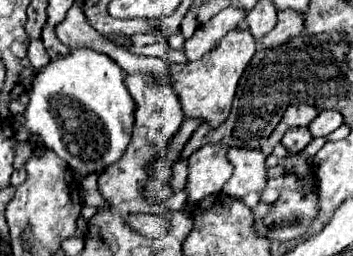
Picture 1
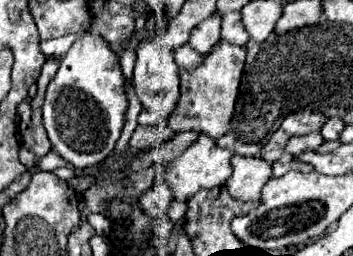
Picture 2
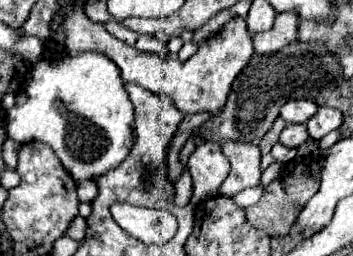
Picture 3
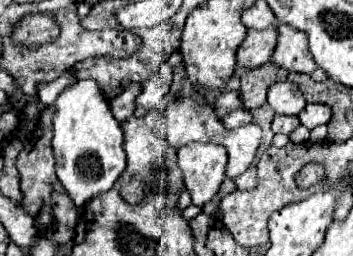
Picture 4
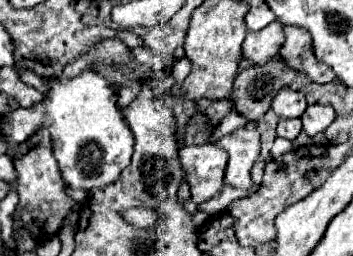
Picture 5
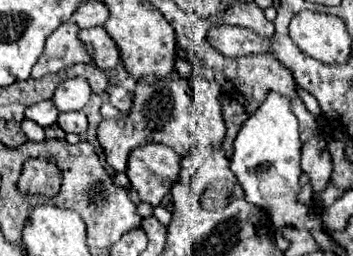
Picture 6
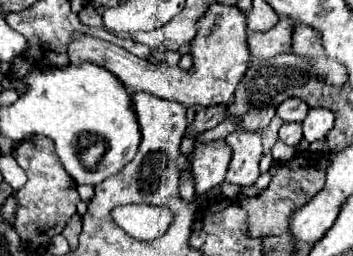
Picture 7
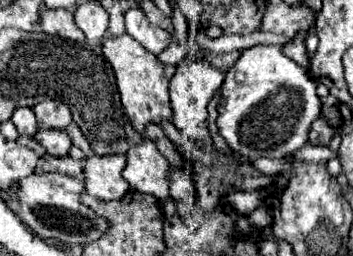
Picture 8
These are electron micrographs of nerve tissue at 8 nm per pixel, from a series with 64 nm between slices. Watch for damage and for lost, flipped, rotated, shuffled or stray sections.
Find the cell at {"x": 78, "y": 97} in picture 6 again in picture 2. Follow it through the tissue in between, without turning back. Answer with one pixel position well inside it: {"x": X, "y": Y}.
{"x": 303, "y": 123}

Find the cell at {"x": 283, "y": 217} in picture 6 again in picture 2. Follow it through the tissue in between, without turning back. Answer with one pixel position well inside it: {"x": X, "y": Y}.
{"x": 86, "y": 108}

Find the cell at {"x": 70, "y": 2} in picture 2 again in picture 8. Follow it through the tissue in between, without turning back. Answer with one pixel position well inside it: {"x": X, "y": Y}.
{"x": 283, "y": 19}

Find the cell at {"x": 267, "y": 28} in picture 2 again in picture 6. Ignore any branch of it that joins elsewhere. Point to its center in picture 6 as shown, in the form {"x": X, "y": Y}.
{"x": 92, "y": 14}

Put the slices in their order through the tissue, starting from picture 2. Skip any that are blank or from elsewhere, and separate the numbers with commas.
2, 8, 1, 3, 7, 5, 4, 6

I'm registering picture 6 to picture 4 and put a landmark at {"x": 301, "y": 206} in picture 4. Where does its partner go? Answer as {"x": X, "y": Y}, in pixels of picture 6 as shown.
{"x": 50, "y": 209}

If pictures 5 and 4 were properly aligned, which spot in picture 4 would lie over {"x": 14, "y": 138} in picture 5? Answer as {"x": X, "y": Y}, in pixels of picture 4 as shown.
{"x": 14, "y": 138}

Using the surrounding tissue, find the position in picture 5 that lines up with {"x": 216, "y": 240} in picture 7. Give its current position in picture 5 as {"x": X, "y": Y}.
{"x": 218, "y": 245}

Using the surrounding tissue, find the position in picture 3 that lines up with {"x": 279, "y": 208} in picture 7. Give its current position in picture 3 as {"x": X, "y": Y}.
{"x": 275, "y": 210}

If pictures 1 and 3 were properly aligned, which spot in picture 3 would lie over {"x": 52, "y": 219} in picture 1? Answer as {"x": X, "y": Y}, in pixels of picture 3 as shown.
{"x": 51, "y": 217}

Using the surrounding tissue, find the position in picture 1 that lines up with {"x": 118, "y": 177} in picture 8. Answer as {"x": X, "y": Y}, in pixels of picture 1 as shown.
{"x": 236, "y": 174}

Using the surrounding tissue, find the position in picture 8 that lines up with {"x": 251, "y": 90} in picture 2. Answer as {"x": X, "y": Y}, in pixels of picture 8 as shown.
{"x": 101, "y": 81}

